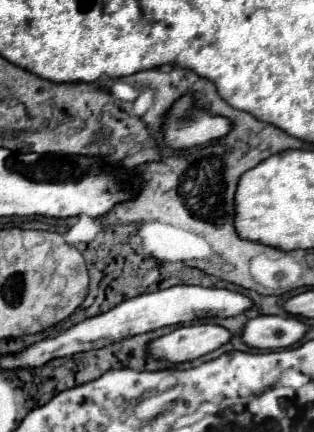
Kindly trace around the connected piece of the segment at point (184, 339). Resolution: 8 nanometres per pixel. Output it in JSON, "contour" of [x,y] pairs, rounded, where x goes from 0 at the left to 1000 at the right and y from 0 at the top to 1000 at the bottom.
{"contour":[[[611,750],[573,755],[554,769],[484,792],[484,819],[535,838],[592,838],[682,815],[732,792],[739,773],[694,750]]]}

